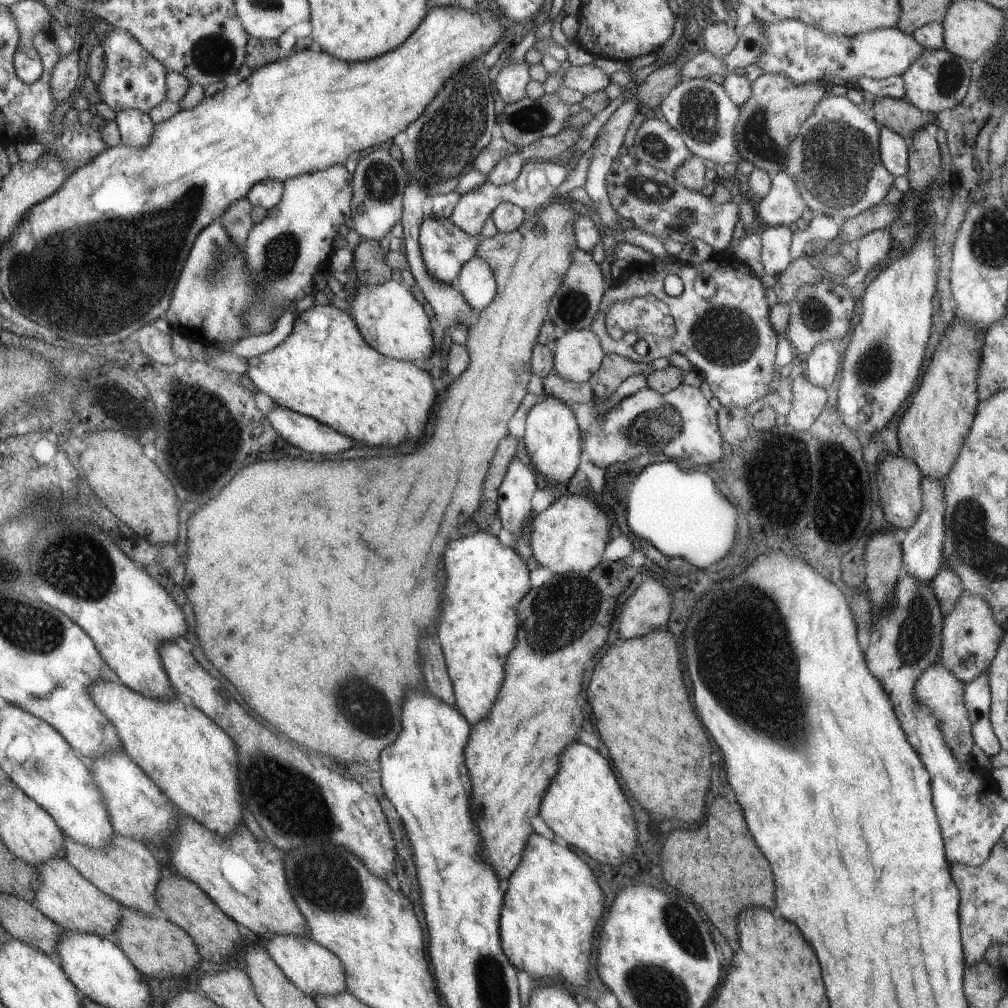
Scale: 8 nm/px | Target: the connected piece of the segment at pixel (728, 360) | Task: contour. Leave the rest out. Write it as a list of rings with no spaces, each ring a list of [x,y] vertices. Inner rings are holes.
[[[714,255],[709,260],[696,265],[683,264],[683,262],[675,260],[656,264],[644,264],[643,268],[638,270],[631,268],[620,281],[614,281],[610,287],[604,289],[597,314],[587,329],[600,338],[604,354],[617,354],[629,360],[643,363],[651,363],[655,358],[667,359],[675,352],[683,354],[691,363],[692,368],[703,374],[703,381],[708,384],[712,396],[717,398],[720,406],[744,409],[752,402],[755,402],[755,400],[759,400],[763,394],[767,394],[767,388],[771,390],[769,382],[773,380],[771,372],[773,372],[773,356],[775,356],[777,338],[775,338],[775,332],[773,332],[771,324],[767,322],[767,312],[769,312],[769,308],[767,308],[767,302],[765,302],[765,296],[763,296],[763,284],[757,280],[757,276],[753,276],[751,270],[733,256]],[[668,274],[679,276],[679,280],[683,283],[683,291],[679,296],[668,296],[663,291],[663,280],[665,280],[665,276]],[[647,295],[662,300],[665,306],[668,306],[675,327],[675,332],[673,332],[671,338],[663,338],[651,334],[638,335],[629,333],[621,336],[619,340],[613,340],[607,334],[605,328],[607,308],[613,302],[623,302],[627,298]],[[639,340],[643,340],[647,344],[644,356],[638,355],[633,350],[635,342]]]

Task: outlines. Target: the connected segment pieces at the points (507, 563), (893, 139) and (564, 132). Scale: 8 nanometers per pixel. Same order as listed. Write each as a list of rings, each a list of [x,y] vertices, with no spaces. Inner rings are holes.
[[[487,532],[449,540],[437,638],[445,656],[455,707],[470,725],[485,720],[504,682],[504,664],[516,646],[517,604],[530,591],[522,558]]]
[[[881,128],[880,136],[881,164],[893,176],[908,175],[908,146],[903,137],[892,129]]]
[[[561,129],[554,135],[541,137],[527,146],[518,148],[516,153],[525,163],[537,161],[539,158],[541,161],[549,160],[574,146],[577,140],[579,136],[575,129]]]

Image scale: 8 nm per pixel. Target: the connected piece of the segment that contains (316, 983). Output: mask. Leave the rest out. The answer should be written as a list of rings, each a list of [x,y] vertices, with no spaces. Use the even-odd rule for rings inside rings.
[[[273,935],[273,938],[267,941],[266,951],[281,972],[307,996],[311,997],[314,994],[333,996],[346,990],[344,966],[340,958],[336,953],[329,952],[328,948],[323,948],[307,936]]]

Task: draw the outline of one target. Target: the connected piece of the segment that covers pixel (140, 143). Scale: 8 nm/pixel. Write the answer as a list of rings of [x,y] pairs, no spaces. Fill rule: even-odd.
[[[121,110],[117,113],[115,121],[119,128],[121,143],[127,148],[141,150],[151,142],[154,124],[148,114]]]

